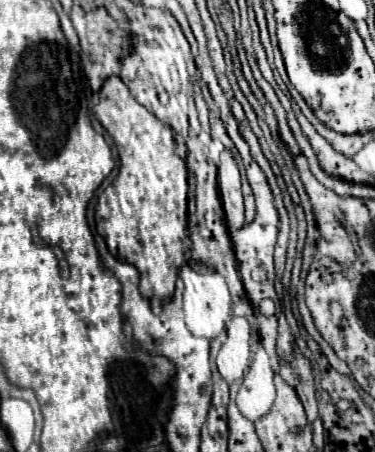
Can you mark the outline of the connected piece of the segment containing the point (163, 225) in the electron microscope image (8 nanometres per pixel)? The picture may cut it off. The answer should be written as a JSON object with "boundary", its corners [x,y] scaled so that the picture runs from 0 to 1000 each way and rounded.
{"boundary":[[[291,170],[245,248],[291,290],[317,352],[317,387],[261,436],[256,509],[280,520],[301,569],[371,595],[371,644],[387,657],[445,666],[467,644],[472,604],[493,577],[493,502],[499,502],[499,369],[467,338],[456,281],[429,272],[403,246],[371,232],[317,170]]]}

